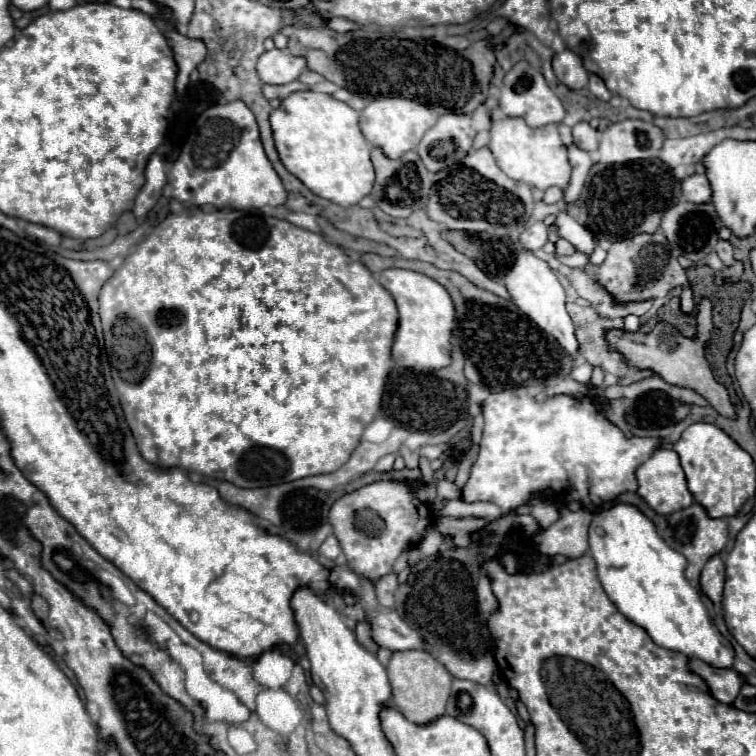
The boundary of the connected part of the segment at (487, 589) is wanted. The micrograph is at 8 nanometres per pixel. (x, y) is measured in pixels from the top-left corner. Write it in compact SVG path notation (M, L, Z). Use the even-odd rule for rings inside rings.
M485 574L479 578L479 584L477 584L477 602L479 602L479 608L485 612L485 614L491 614L499 608L499 602L491 590L491 578Z

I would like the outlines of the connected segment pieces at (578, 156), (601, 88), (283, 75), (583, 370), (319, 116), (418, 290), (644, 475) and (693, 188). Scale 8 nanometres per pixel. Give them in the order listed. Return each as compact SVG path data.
M569 146L569 162L573 166L573 176L571 176L571 182L569 182L569 188L565 190L565 200L577 200L579 194L581 194L581 188L583 188L583 182L593 166L593 160L591 160L591 154L577 148L577 146Z
M591 74L591 76L589 76L589 92L591 92L595 98L599 98L599 100L609 100L609 98L611 98L611 92L607 90L605 82L603 82L597 74Z
M273 48L263 52L257 60L257 74L265 84L287 84L299 78L299 74L307 68L305 58L293 56L287 50Z
M581 362L581 364L573 366L573 370L571 370L569 378L577 380L579 384L585 384L587 388L595 388L595 386L591 386L591 372L593 372L593 366L591 366L591 364L587 364L587 362Z
M293 92L271 116L277 152L289 172L313 194L339 206L355 206L373 190L375 170L369 158L371 144L359 130L359 112L329 94Z
M383 270L377 278L391 292L399 310L399 328L393 342L393 360L403 368L437 370L451 362L451 330L455 326L455 308L449 294L433 278L413 270Z
M673 448L657 450L639 470L639 496L657 512L671 514L693 504L693 494L687 488L687 478L679 456Z
M693 174L693 176L685 178L681 188L683 188L683 196L689 202L693 202L693 204L707 204L707 202L711 202L713 190L711 190L711 184L709 184L705 174Z

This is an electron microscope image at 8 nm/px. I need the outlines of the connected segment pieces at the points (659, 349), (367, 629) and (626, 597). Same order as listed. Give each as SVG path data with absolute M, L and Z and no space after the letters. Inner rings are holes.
M703 298L697 306L697 334L695 338L685 338L679 330L659 330L659 342L657 342L657 334L649 332L649 334L641 334L641 332L619 332L613 330L609 332L609 344L611 348L619 350L631 366L635 368L651 368L653 372L657 372L665 382L669 384L677 384L683 388L691 388L695 392L699 392L721 416L727 418L737 418L735 408L729 400L729 408L727 408L727 390L723 384L719 384L713 376L713 400L711 400L711 368L707 364L707 374L705 374L705 344L711 338L711 330L713 330L713 322L711 322L711 302L707 298ZM695 352L697 352L697 360L695 360ZM723 398L723 402L721 402Z
M357 622L355 624L355 636L357 636L357 640L359 640L359 644L363 644L369 652L373 652L373 654L377 654L377 650L379 650L379 644L371 638L371 626L367 624L367 622Z
M615 504L609 510L595 512L589 528L589 546L599 580L611 602L631 622L645 628L657 646L681 652L687 658L699 658L713 668L733 666L733 646L711 622L699 590L685 578L685 556L671 550L657 534L653 522L635 506Z

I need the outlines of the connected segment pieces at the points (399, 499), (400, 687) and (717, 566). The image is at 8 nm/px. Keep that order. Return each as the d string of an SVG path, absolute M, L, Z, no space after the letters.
M373 482L351 494L339 498L329 510L329 524L337 536L349 566L361 578L375 582L377 578L391 572L393 562L399 558L403 548L417 544L425 526L431 522L431 512L419 512L421 502L413 496L405 482Z
M395 652L387 664L389 684L393 688L393 706L413 724L429 724L445 714L445 704L449 698L453 676L449 670L433 658L429 652Z
M717 554L705 564L701 572L701 590L707 594L707 598L713 604L721 604L723 584L725 584L725 568L723 568L721 556Z

